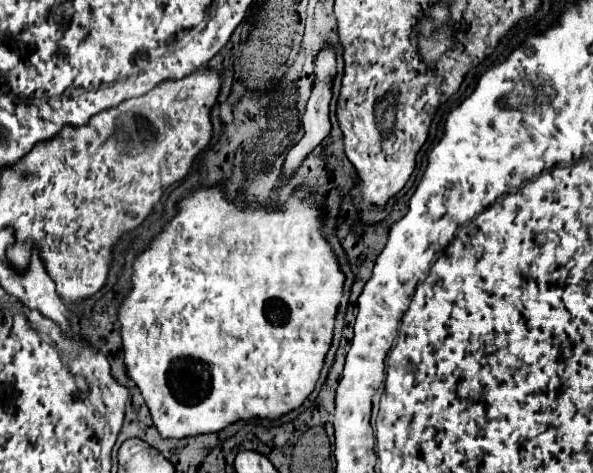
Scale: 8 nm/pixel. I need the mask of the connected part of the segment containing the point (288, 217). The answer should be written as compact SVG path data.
M305 184L295 188L293 198L285 204L283 210L277 212L243 212L235 206L227 204L219 186L197 190L189 194L181 204L177 216L165 226L165 230L151 242L151 246L135 260L133 264L133 286L129 290L129 296L123 300L119 308L119 322L121 322L121 336L123 336L123 348L125 348L125 364L129 378L139 386L153 422L163 438L183 438L193 434L205 434L205 432L219 432L225 426L229 426L235 420L249 420L253 416L259 418L279 418L287 414L289 410L295 410L303 404L303 400L313 392L315 382L319 378L325 354L331 346L333 338L333 322L335 322L335 310L341 302L343 292L343 272L339 270L339 264L333 256L331 246L323 240L319 232L319 216L321 216L323 202L311 198L311 192Z

